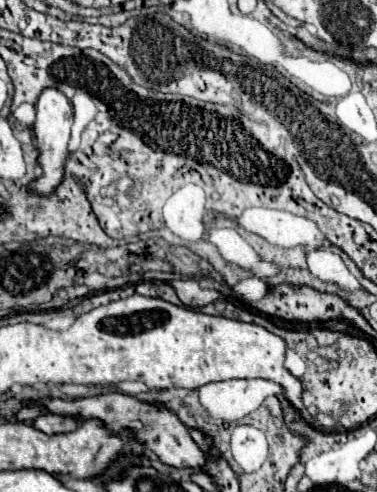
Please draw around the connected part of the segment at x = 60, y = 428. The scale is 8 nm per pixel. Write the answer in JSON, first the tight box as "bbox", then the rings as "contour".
{"bbox":[32,415,78,435],"contour":[[[40,415],[32,421],[36,429],[40,429],[46,435],[56,435],[56,433],[68,433],[78,427],[78,423],[70,417],[56,417],[56,415]]]}

